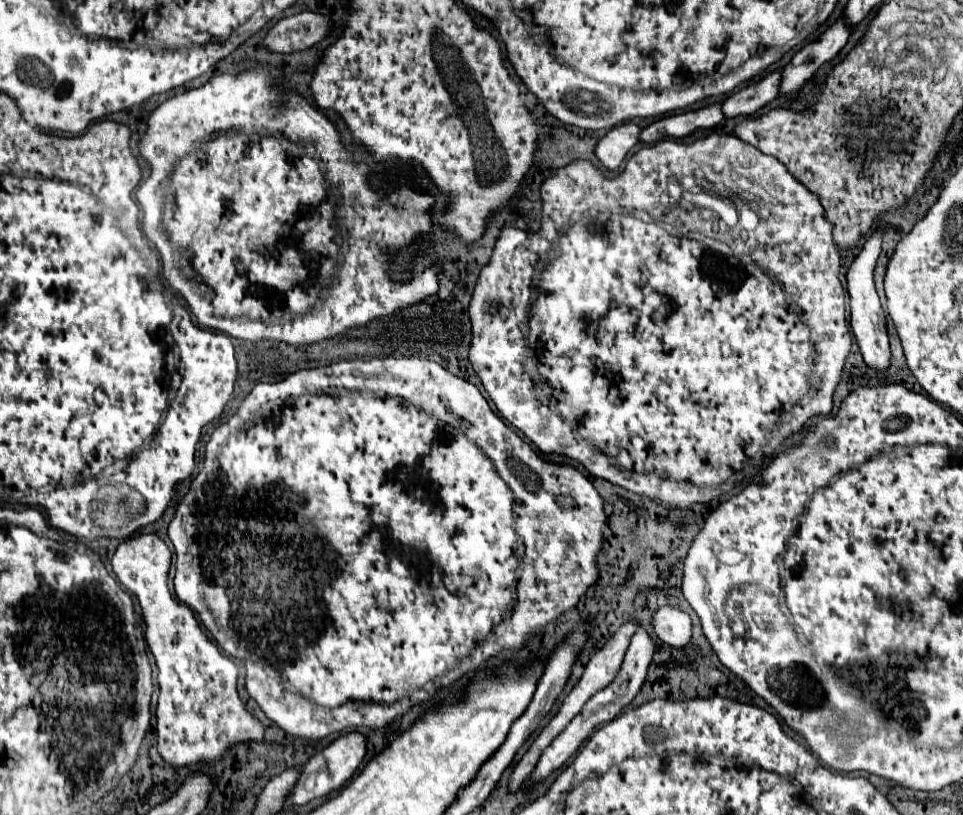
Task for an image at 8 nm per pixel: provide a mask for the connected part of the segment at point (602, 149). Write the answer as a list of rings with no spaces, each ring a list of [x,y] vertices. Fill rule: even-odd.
[[[629,122],[629,124],[621,124],[611,128],[597,144],[595,154],[597,158],[607,166],[607,168],[617,168],[625,154],[639,144],[639,136],[641,136],[641,126]]]

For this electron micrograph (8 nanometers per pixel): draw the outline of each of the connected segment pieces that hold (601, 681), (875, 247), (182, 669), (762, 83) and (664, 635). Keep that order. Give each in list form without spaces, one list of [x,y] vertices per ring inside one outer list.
[[[629,622],[629,624],[623,624],[609,640],[607,640],[607,644],[599,650],[599,652],[595,652],[593,654],[593,658],[589,660],[589,664],[587,664],[587,668],[585,668],[585,672],[583,672],[583,676],[581,676],[581,680],[573,686],[573,690],[569,692],[569,696],[563,700],[563,704],[561,704],[561,708],[559,708],[559,712],[551,718],[551,722],[541,730],[541,734],[535,738],[535,742],[531,744],[531,748],[525,752],[525,756],[519,760],[519,764],[515,766],[515,770],[513,770],[513,776],[511,776],[511,782],[509,782],[509,790],[517,790],[521,784],[523,784],[523,780],[533,772],[533,768],[537,766],[537,760],[541,758],[541,754],[543,754],[543,750],[567,728],[567,724],[581,712],[581,708],[585,706],[585,702],[595,694],[595,692],[599,692],[601,688],[605,688],[613,678],[615,678],[615,674],[617,674],[617,670],[619,670],[619,666],[621,666],[621,662],[623,662],[623,656],[625,656],[625,650],[627,650],[627,646],[629,646],[629,640],[631,640],[631,636],[635,634],[635,630],[637,630],[637,624],[635,622]]]
[[[879,230],[865,242],[857,258],[853,260],[849,272],[847,272],[847,290],[851,296],[851,330],[859,344],[859,350],[863,354],[865,364],[875,372],[885,372],[891,366],[891,348],[889,348],[889,336],[887,336],[887,322],[885,314],[879,304],[879,296],[873,286],[873,268],[877,262],[877,256],[881,252],[881,234]]]
[[[137,534],[121,542],[113,554],[113,572],[137,598],[145,618],[145,640],[159,668],[157,750],[173,768],[219,762],[235,746],[260,742],[265,729],[237,694],[237,666],[203,634],[193,612],[173,600],[167,586],[171,550],[157,534]]]
[[[773,70],[765,78],[761,78],[759,82],[751,82],[745,88],[727,96],[723,102],[725,118],[755,114],[759,108],[763,108],[773,98],[777,98],[779,84],[781,84],[781,72],[783,70]]]
[[[661,606],[651,618],[651,626],[655,630],[655,636],[659,642],[681,648],[691,640],[691,618],[689,614],[671,608],[671,606]]]

